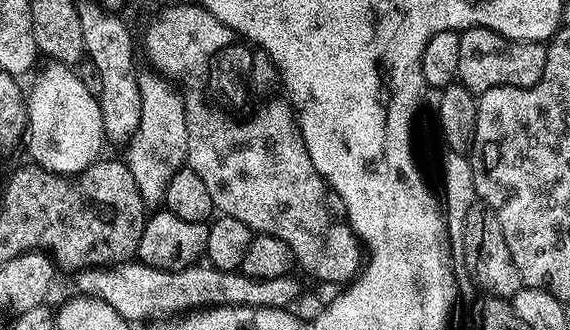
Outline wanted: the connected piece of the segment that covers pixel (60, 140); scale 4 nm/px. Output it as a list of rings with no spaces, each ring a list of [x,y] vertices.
[[[48,62],[46,66],[29,87],[25,148],[34,166],[60,177],[77,177],[104,154],[101,105],[97,96],[81,85],[81,77],[68,64]]]

